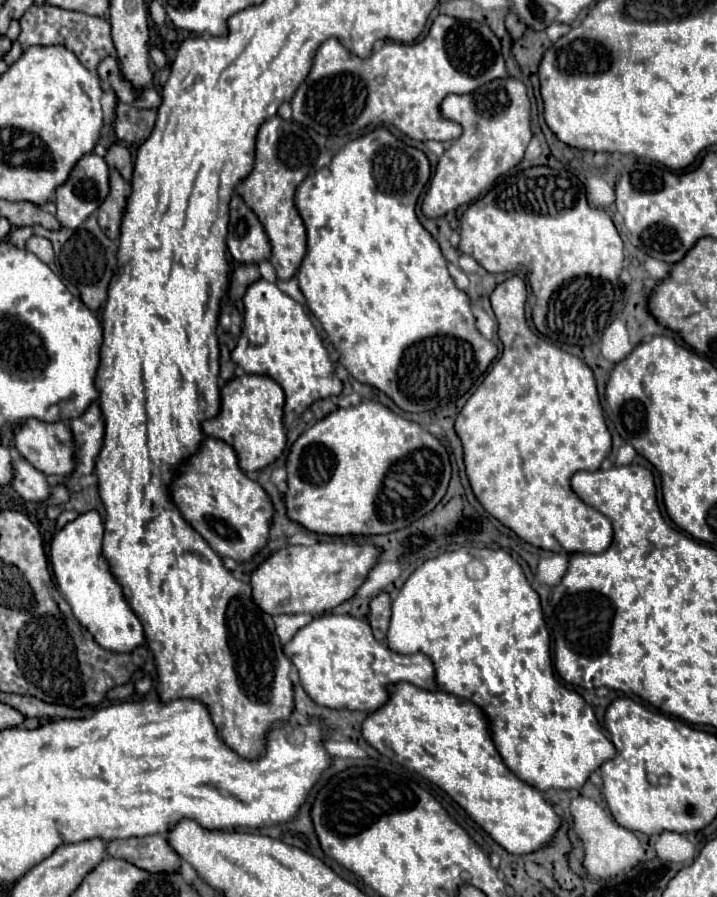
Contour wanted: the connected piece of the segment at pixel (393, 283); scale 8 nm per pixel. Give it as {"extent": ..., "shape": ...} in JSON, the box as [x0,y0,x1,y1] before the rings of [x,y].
{"extent":[294,127,498,413],"shape":[[[380,127],[374,129],[372,133],[350,141],[342,151],[338,151],[334,155],[334,159],[330,161],[330,165],[326,165],[324,169],[316,171],[314,175],[308,175],[296,189],[294,195],[294,203],[296,209],[306,225],[306,233],[308,233],[308,249],[306,249],[306,257],[300,265],[298,271],[298,281],[300,281],[300,291],[306,297],[306,305],[312,311],[312,315],[318,317],[322,329],[326,331],[330,343],[334,345],[334,349],[340,353],[340,363],[348,369],[348,373],[366,385],[372,385],[376,389],[380,389],[382,393],[386,393],[402,411],[410,411],[410,413],[418,413],[418,411],[430,411],[436,409],[440,405],[448,405],[450,401],[456,401],[458,397],[462,397],[476,381],[478,377],[484,375],[484,371],[488,369],[488,365],[492,363],[492,359],[496,357],[498,349],[492,341],[484,339],[478,329],[474,327],[474,315],[470,309],[470,301],[468,295],[464,291],[460,291],[452,277],[448,275],[446,269],[446,259],[440,253],[438,243],[432,239],[432,235],[418,223],[416,219],[416,201],[418,195],[422,193],[424,185],[430,179],[430,163],[426,159],[426,155],[410,145],[406,145],[404,141],[396,139],[388,129]]]}

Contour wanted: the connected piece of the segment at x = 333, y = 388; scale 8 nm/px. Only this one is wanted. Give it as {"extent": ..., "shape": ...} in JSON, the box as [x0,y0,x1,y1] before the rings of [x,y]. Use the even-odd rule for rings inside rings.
{"extent":[232,279,342,427],"shape":[[[266,279],[252,283],[244,295],[244,325],[232,351],[232,361],[246,373],[272,377],[284,389],[286,427],[294,423],[314,401],[342,393],[342,381],[336,377],[334,385],[334,367],[328,351],[322,345],[316,327],[306,317],[302,305],[282,293],[276,283]]]}

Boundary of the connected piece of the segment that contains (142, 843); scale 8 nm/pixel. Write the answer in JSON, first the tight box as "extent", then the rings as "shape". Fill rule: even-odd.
{"extent":[106,835,180,873],"shape":[[[146,835],[142,839],[110,841],[106,845],[106,853],[110,857],[134,861],[140,869],[146,869],[152,873],[180,869],[180,857],[172,851],[166,837],[162,835]]]}

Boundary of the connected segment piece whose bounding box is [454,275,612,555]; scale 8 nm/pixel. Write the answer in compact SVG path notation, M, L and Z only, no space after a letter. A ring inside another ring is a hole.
M514 275L500 283L492 291L490 303L498 319L498 337L504 351L466 401L454 423L464 449L464 467L472 493L492 517L534 547L566 555L602 553L612 541L612 525L570 489L570 477L576 471L596 471L612 445L612 437L602 417L594 375L582 359L566 353L529 328L524 317L526 283L520 277Z

